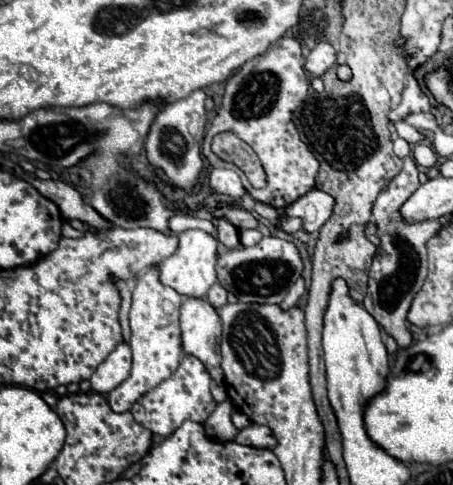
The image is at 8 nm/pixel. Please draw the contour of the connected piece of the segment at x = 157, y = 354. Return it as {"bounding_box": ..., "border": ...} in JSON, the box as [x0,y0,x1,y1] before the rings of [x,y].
{"bounding_box":[107,266,183,412],"border":[[[157,266],[149,268],[145,274],[137,278],[137,286],[133,290],[133,304],[129,312],[129,324],[131,324],[129,346],[133,352],[133,370],[131,370],[131,376],[121,386],[117,386],[107,394],[107,400],[113,412],[127,412],[139,396],[155,388],[161,380],[169,378],[177,370],[183,358],[181,328],[179,328],[181,302],[183,302],[183,296],[179,292],[161,284]]]}

